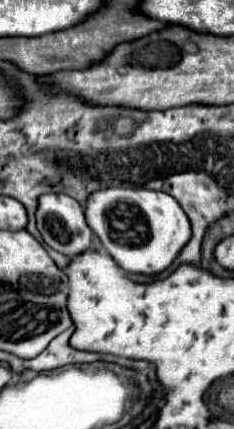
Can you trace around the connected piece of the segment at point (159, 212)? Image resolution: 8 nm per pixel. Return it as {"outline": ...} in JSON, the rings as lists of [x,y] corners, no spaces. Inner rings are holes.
{"outline":[[[113,188],[91,194],[85,208],[85,218],[91,230],[99,236],[111,258],[133,274],[155,276],[165,272],[191,240],[191,226],[181,206],[165,192]]]}

